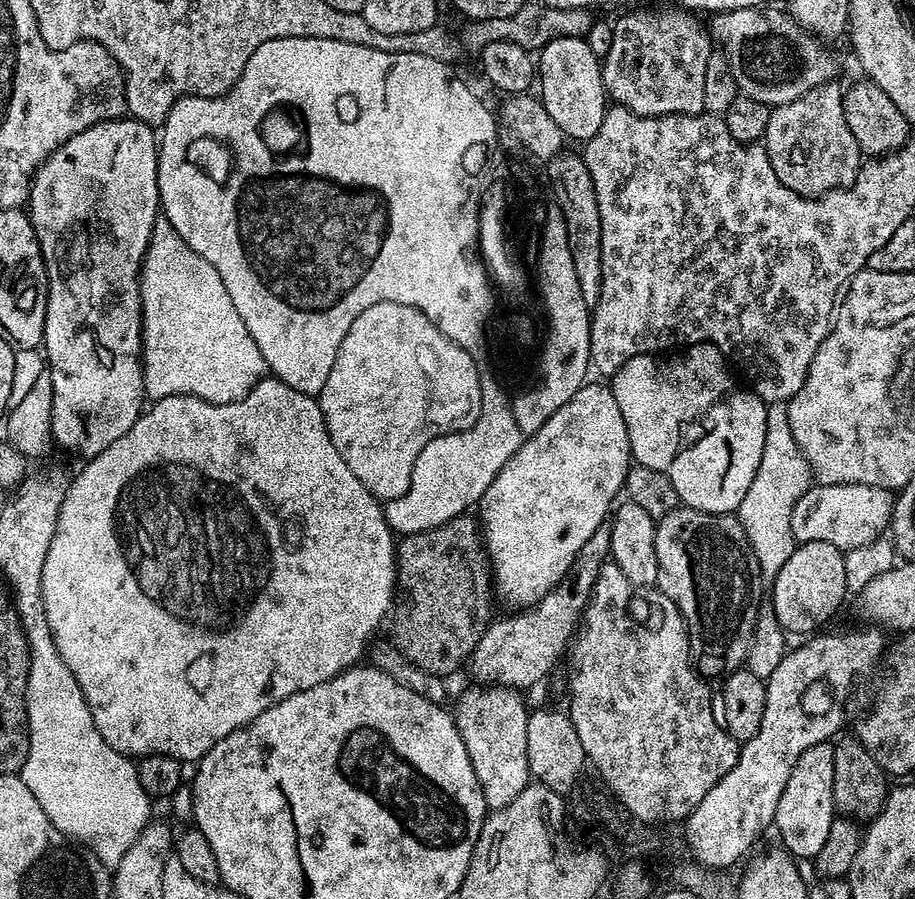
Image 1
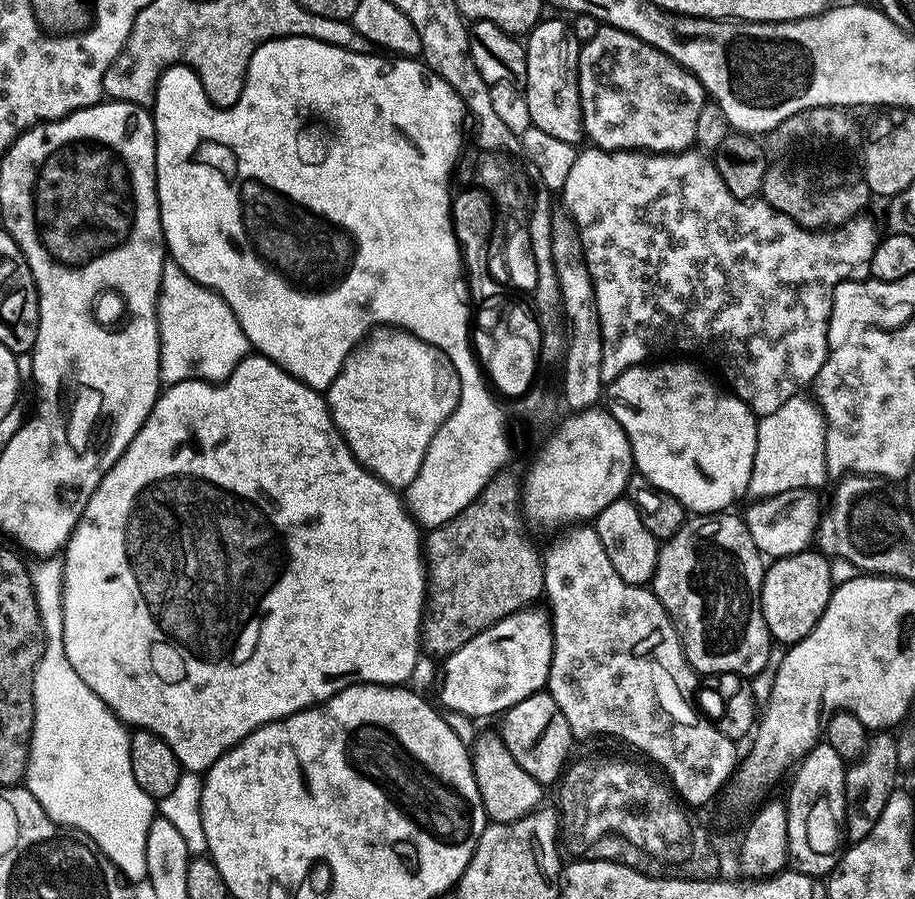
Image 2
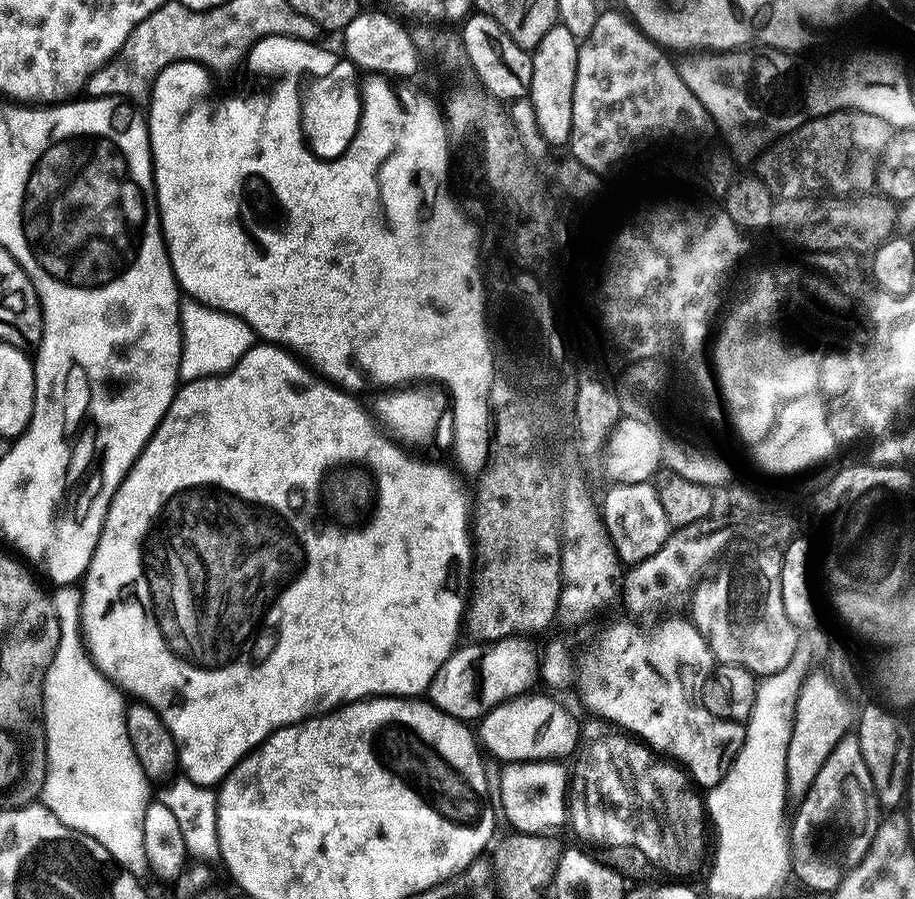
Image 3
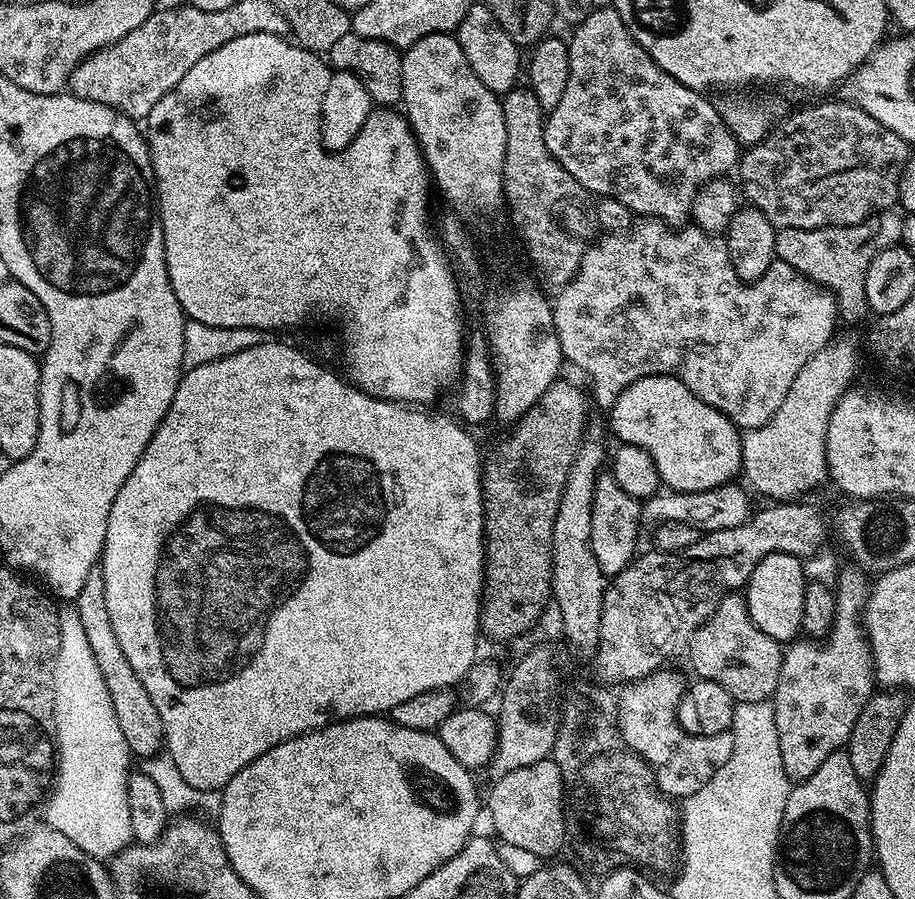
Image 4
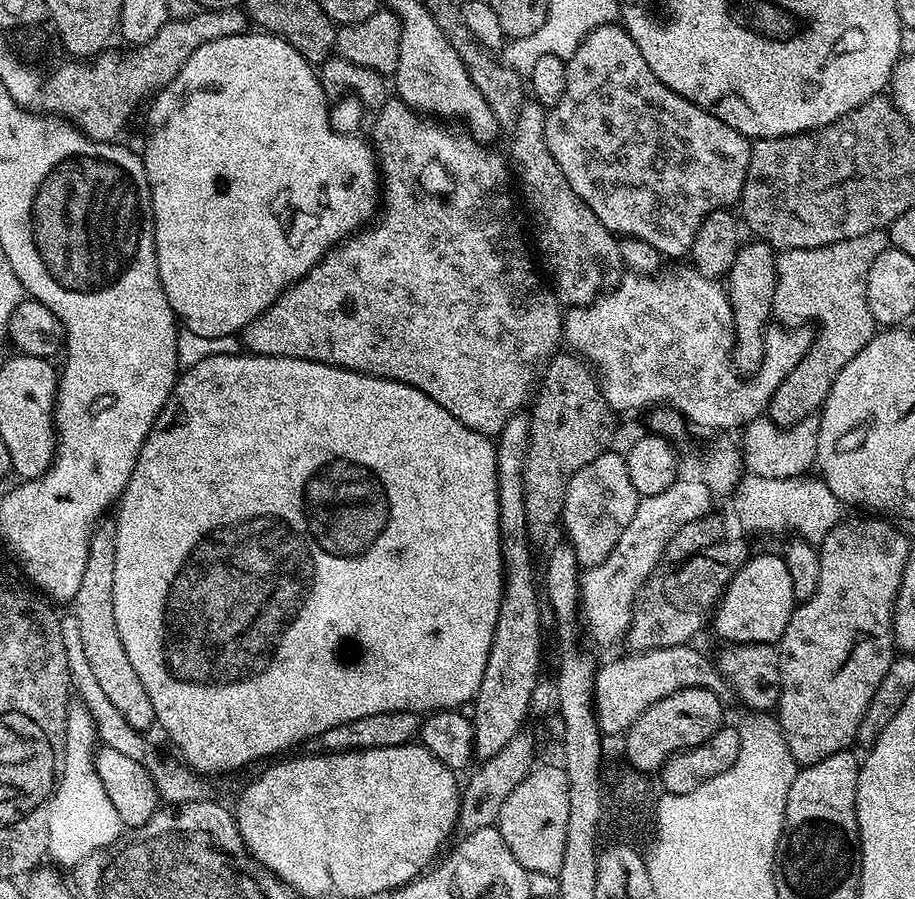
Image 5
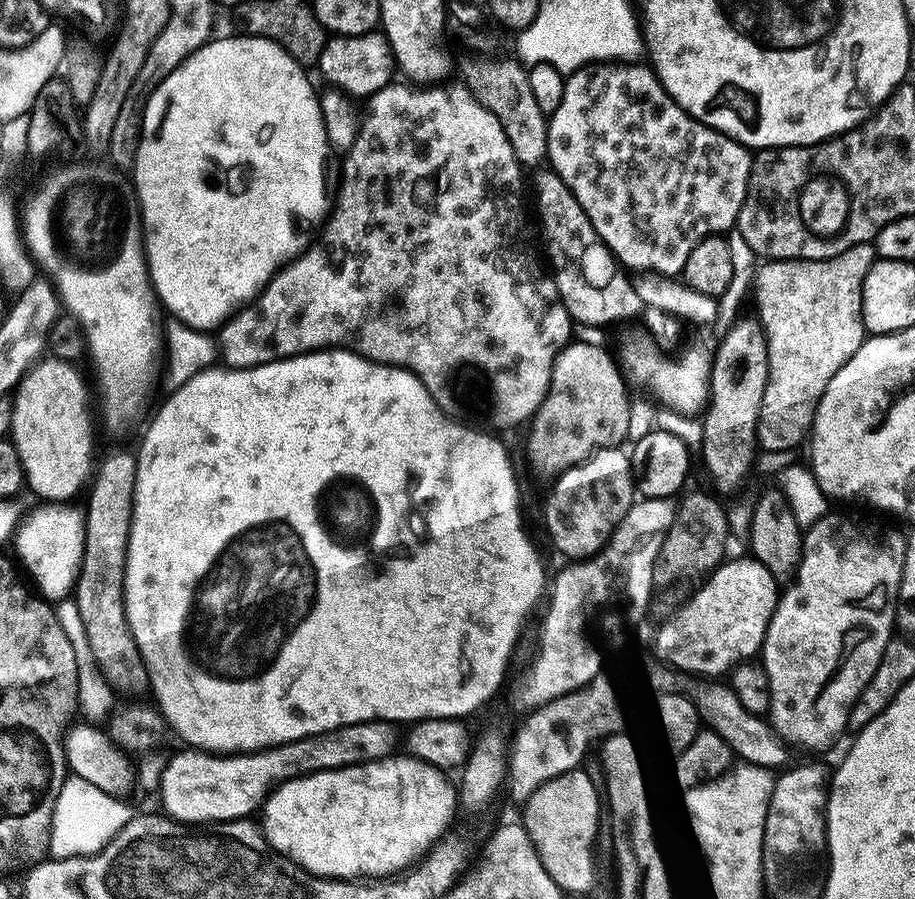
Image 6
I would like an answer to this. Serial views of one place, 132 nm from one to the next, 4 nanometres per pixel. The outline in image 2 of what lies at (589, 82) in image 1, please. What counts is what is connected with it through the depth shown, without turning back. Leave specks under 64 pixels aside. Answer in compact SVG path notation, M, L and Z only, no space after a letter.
M541 19L526 36L526 82L522 89L531 127L546 130L573 146L585 139L578 90L578 62L582 47L579 35L564 20Z

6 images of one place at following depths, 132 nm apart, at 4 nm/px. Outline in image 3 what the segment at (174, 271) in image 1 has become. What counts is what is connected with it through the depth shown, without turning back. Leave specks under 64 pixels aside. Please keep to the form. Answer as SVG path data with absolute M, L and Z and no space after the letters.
M188 298L180 305L180 378L181 381L203 380L206 376L222 376L257 343L258 337L245 320L228 312L208 308Z

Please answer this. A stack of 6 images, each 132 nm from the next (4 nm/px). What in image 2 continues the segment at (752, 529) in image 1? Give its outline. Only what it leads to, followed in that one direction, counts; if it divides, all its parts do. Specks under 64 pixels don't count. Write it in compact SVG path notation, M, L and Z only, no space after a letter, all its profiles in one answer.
M804 394L794 395L782 402L774 414L766 414L757 419L754 466L750 470L747 491L749 497L763 498L793 492L796 488L820 490L824 480L829 479L824 416L809 397L808 400Z

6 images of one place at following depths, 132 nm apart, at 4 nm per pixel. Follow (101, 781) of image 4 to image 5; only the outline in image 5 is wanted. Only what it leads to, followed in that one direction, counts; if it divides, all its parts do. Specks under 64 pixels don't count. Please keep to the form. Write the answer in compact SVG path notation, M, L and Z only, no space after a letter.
M80 702L69 703L64 735L62 771L48 806L48 850L52 858L79 862L109 848L122 834L118 810L107 796L94 763L98 737L91 714Z

